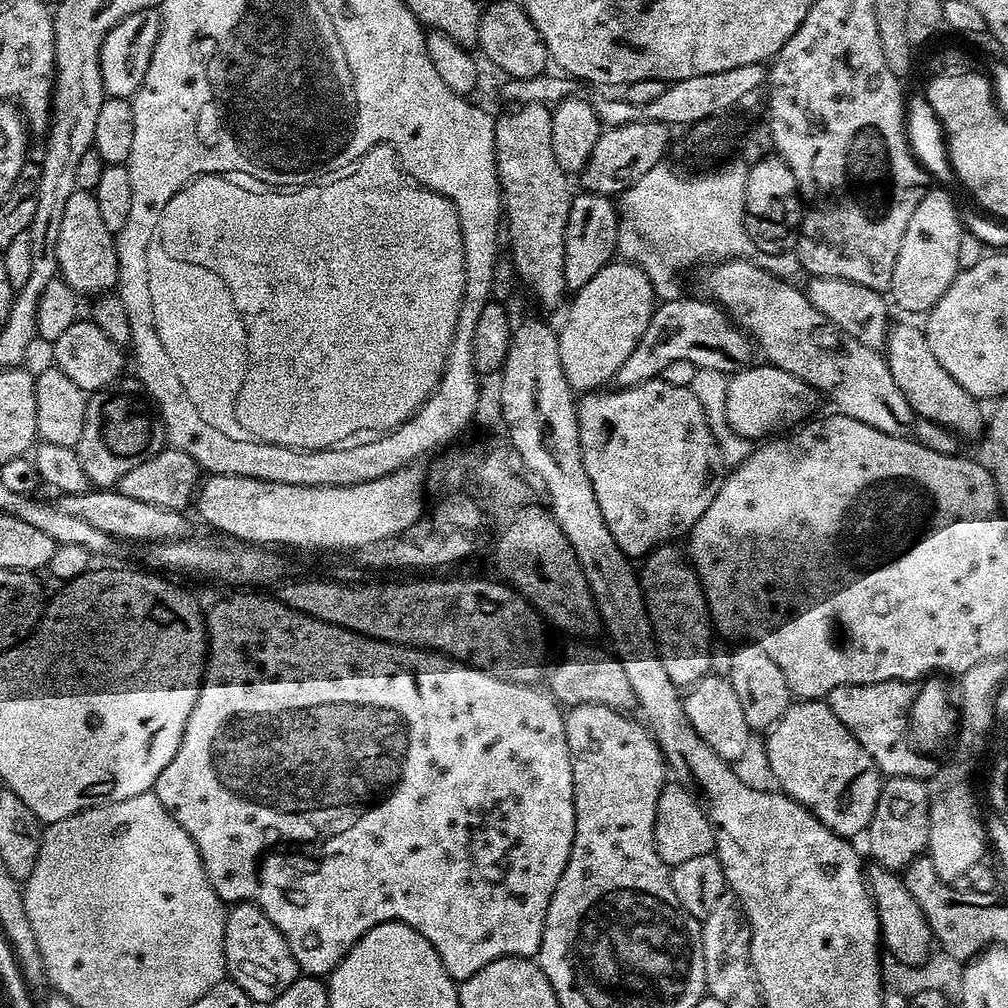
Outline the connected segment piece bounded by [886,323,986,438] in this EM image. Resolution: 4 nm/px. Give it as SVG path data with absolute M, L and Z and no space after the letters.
M893 323L888 329L886 359L894 382L898 382L898 390L902 390L917 417L938 422L960 438L976 436L979 432L981 435L985 431L986 416L980 413L981 405L966 394L966 390L962 390L946 370L942 370L938 358L934 358L934 350L930 350L926 342L923 327Z

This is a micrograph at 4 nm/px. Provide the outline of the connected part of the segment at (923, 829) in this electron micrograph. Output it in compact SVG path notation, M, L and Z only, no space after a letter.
M905 776L887 777L880 785L872 821L868 823L868 848L877 865L903 870L914 858L925 855L928 847L928 784Z

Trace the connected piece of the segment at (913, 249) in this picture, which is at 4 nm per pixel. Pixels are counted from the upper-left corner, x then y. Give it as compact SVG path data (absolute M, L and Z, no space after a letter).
M929 187L922 202L918 202L918 210L914 210L914 215L910 217L910 226L906 226L906 234L902 234L902 246L898 246L898 258L894 262L890 300L895 307L897 304L904 312L921 314L931 312L960 271L958 266L958 238L962 231L960 212L946 188Z

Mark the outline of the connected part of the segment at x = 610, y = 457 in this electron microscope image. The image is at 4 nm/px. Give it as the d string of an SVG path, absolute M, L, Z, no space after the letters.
M647 380L644 384L639 384L633 388L622 388L619 390L593 390L583 393L579 397L576 406L576 417L580 427L580 445L582 446L582 458L586 466L586 474L590 480L590 486L594 490L594 498L598 500L598 510L602 512L602 518L618 546L625 556L629 558L647 557L654 548L658 548L669 543L671 536L687 533L696 525L698 518L706 514L706 506L714 502L714 494L718 494L720 489L721 473L716 473L716 463L721 463L720 445L716 442L716 436L712 433L710 422L706 418L706 410L702 410L702 402L694 398L691 387L679 388L670 386L670 382L661 380Z

